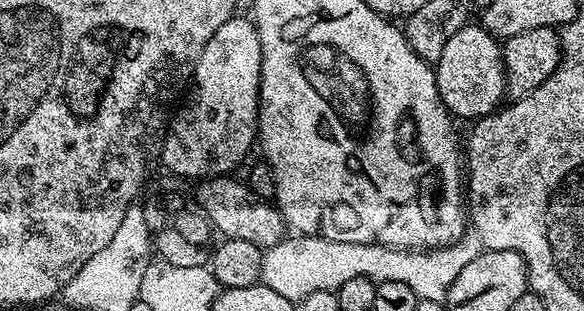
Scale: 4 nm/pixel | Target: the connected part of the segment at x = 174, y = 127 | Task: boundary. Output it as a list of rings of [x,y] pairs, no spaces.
[[[234,17],[223,21],[223,25],[219,25],[219,29],[215,29],[215,33],[211,36],[211,41],[207,41],[207,45],[203,45],[203,57],[199,57],[199,61],[193,70],[193,78],[191,80],[191,90],[188,92],[189,104],[182,109],[181,112],[172,116],[171,122],[168,124],[165,133],[165,142],[161,144],[160,166],[165,166],[166,172],[180,176],[185,181],[197,179],[196,181],[204,181],[210,177],[225,177],[233,171],[245,158],[249,155],[249,150],[254,150],[255,140],[257,139],[257,110],[259,109],[259,93],[261,92],[261,46],[259,45],[259,33],[257,27],[253,23],[252,18]]]

